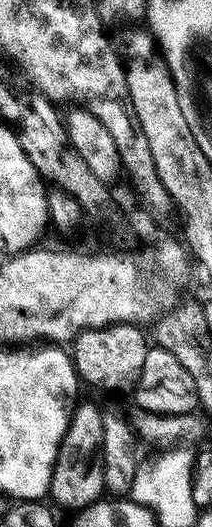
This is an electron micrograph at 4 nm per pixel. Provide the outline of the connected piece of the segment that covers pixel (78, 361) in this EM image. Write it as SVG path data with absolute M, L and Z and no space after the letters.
M135 324L122 326L102 326L96 330L86 330L75 338L73 343L73 361L80 379L91 386L100 386L103 390L134 391L139 384L141 370L145 368L145 356L149 349L149 338L142 334Z

